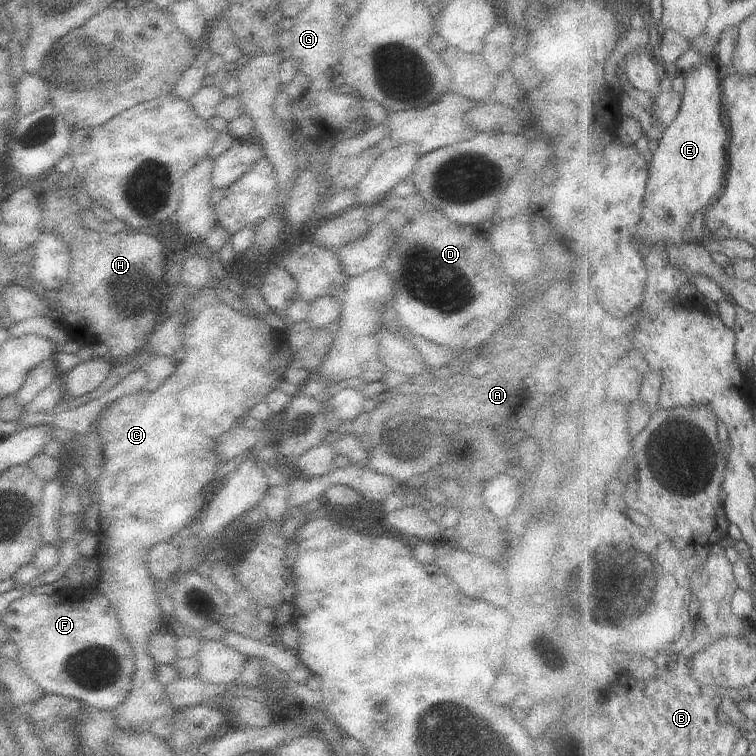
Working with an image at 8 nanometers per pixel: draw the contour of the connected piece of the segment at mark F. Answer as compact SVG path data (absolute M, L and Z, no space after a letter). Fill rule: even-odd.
M29 592L7 606L1 623L7 630L9 646L16 652L16 663L43 693L58 693L78 699L85 707L111 711L129 694L134 672L131 646L123 637L117 616L107 598L97 592L89 592L87 598L79 602L71 602L59 592L51 596Z

